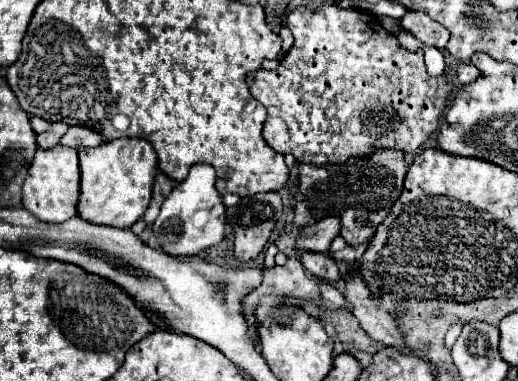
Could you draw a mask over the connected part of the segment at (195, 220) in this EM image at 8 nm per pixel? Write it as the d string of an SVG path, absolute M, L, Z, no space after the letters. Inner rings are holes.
M198 163L190 167L188 177L166 197L152 231L168 255L194 255L218 245L224 239L224 225L226 207L222 195L216 191L216 171L210 165Z

